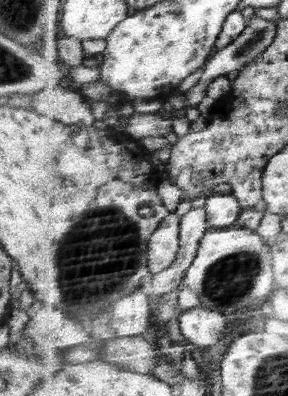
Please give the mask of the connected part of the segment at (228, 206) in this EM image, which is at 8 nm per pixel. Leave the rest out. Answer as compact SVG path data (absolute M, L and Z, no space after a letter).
M234 193L211 194L208 197L206 208L208 224L216 228L235 226L244 211L241 201Z

